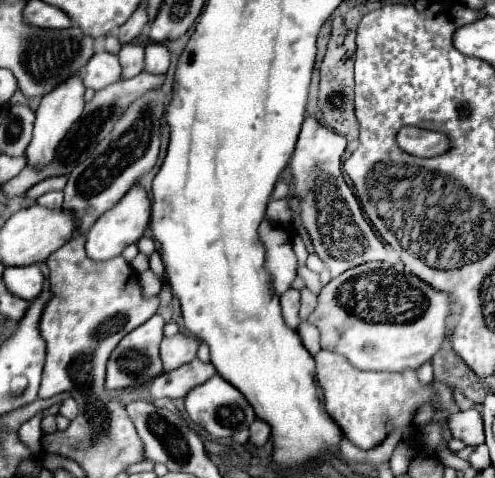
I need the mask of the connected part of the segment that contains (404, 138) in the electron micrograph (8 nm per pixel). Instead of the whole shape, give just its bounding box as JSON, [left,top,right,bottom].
[397,128,449,156]

